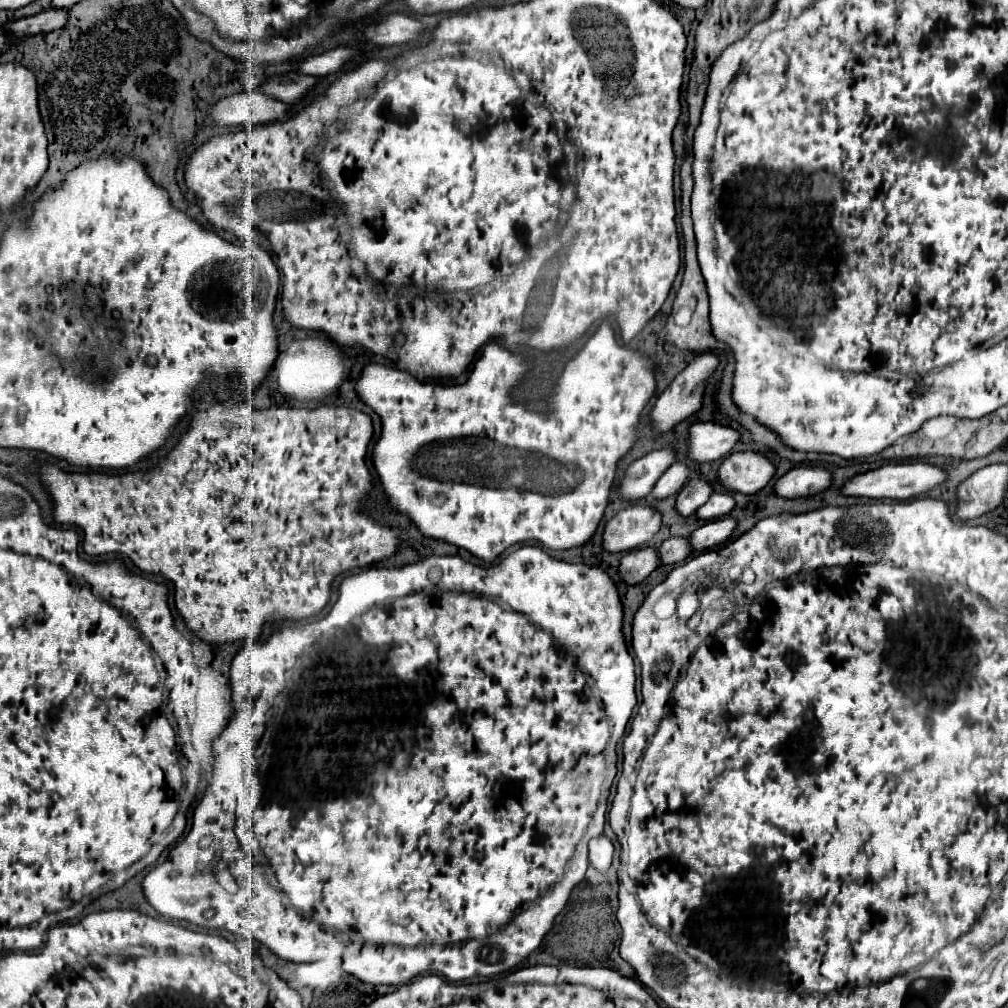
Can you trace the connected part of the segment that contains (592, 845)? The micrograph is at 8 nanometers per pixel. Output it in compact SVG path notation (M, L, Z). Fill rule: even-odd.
M601 836L601 838L593 838L589 842L589 862L593 868L597 868L599 872L607 872L611 868L613 862L613 844L609 842L609 838Z

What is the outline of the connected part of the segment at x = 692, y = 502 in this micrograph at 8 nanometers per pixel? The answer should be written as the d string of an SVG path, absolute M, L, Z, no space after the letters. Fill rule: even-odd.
M693 478L685 484L685 488L679 492L677 496L677 510L683 514L683 516L689 516L689 514L695 514L697 508L707 502L713 494L715 486L703 478Z

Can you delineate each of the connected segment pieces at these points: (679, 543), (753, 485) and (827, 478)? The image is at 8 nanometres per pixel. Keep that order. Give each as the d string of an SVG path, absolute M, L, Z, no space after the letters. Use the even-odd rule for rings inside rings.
M675 536L661 544L661 564L683 562L689 554L691 554L691 542L685 536Z
M733 452L721 464L719 480L729 490L755 494L771 482L775 470L777 466L759 452Z
M797 466L777 480L775 492L783 498L813 496L825 492L833 482L833 474L821 466Z

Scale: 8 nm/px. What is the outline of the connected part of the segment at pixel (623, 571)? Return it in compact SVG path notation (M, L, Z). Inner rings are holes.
M659 544L631 550L623 556L619 566L619 576L627 584L643 582L659 566Z

